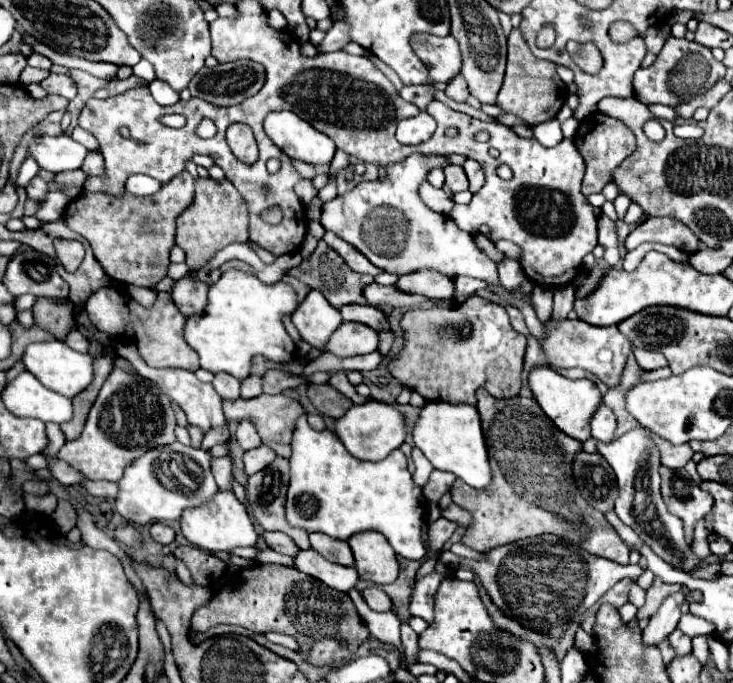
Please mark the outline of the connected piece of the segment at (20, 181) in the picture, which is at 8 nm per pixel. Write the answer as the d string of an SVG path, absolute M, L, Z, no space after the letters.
M27 157L25 159L25 163L21 165L21 171L19 171L19 177L17 177L17 187L27 187L27 183L37 175L37 171L39 171L39 167L37 167L37 163L35 163L35 159L33 157Z

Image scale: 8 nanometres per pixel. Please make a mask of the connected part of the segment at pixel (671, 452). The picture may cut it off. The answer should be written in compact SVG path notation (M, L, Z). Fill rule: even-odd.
M657 435L653 439L655 439L655 443L657 443L659 451L661 451L661 463L663 465L667 465L671 469L679 469L679 467L685 467L687 461L691 461L693 449L691 449L689 443L685 443L685 445L671 445L671 443L663 441Z

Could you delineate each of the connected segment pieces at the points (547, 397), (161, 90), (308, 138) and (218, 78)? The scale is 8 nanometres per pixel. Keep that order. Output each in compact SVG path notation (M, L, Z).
M535 365L529 371L529 387L539 407L561 431L565 431L573 439L579 439L581 443L591 437L589 419L593 411L597 411L597 405L601 403L601 393L591 379L567 379L549 365Z
M155 79L153 83L149 83L149 89L151 89L153 99L155 99L159 105L173 105L173 103L179 101L179 93L173 91L165 81Z
M273 111L263 121L265 133L289 157L311 165L329 165L335 143L291 111Z
M239 59L239 61L231 61L231 63L219 63L213 69L203 67L191 79L189 91L193 97L199 97L207 103L213 103L215 107L229 107L231 103L241 103L247 97L257 95L257 91L261 91L263 83L265 83L265 67L261 67L261 63L255 63L255 61Z

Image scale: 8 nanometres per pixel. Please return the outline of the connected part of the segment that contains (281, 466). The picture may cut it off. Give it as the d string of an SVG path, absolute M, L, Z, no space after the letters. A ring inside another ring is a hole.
M275 457L275 461L261 469L259 473L251 475L247 481L247 509L253 513L253 519L265 529L265 531L283 531L287 533L299 549L309 549L309 539L307 531L301 527L293 527L285 519L285 493L287 493L287 483L289 483L289 461Z

